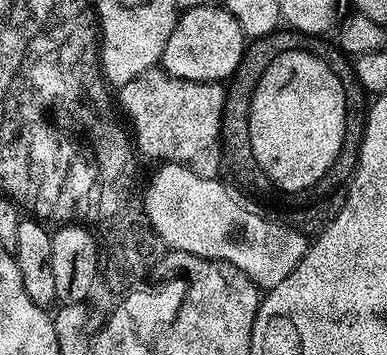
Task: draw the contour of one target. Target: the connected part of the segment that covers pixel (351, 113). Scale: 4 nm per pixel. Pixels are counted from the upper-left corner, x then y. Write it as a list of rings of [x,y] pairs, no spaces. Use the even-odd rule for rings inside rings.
[[[278,29],[267,36],[254,38],[244,48],[235,79],[240,87],[240,94],[251,98],[259,85],[259,79],[267,74],[270,63],[273,63],[274,59],[277,59],[278,55],[283,54],[285,51],[303,50],[325,62],[326,66],[333,71],[333,75],[341,80],[346,101],[345,137],[343,138],[341,151],[338,152],[337,159],[334,160],[332,167],[329,167],[329,172],[347,173],[353,177],[355,169],[359,164],[359,145],[363,142],[369,97],[356,77],[354,64],[350,61],[350,58],[336,44],[332,43],[331,45],[327,40],[329,39],[318,34],[306,34],[292,29]]]

